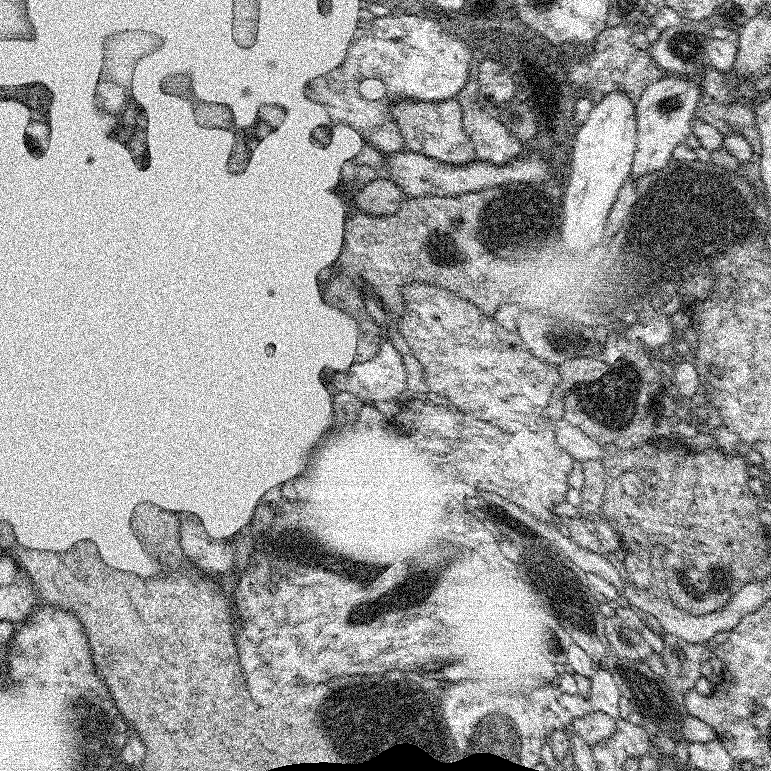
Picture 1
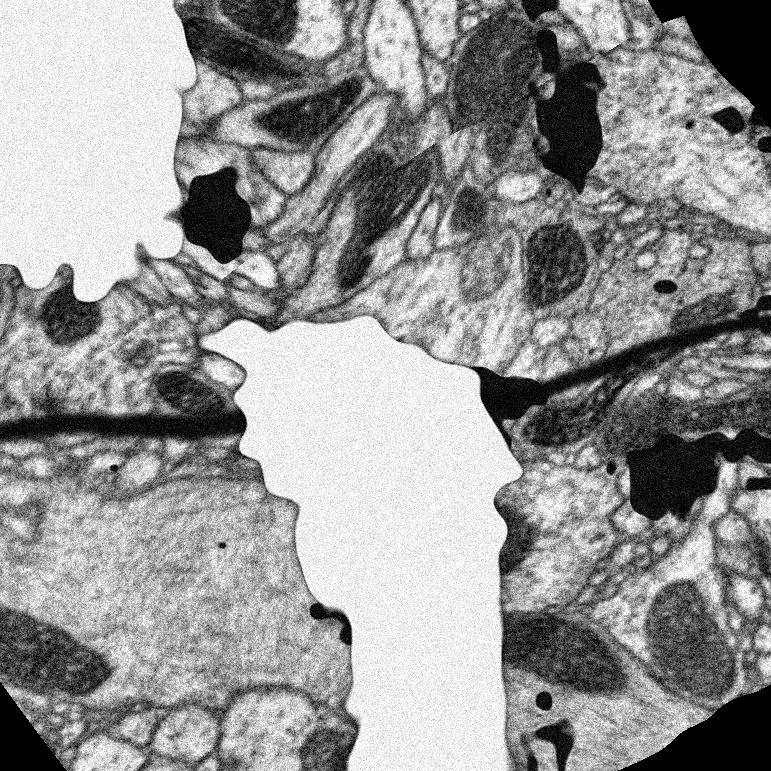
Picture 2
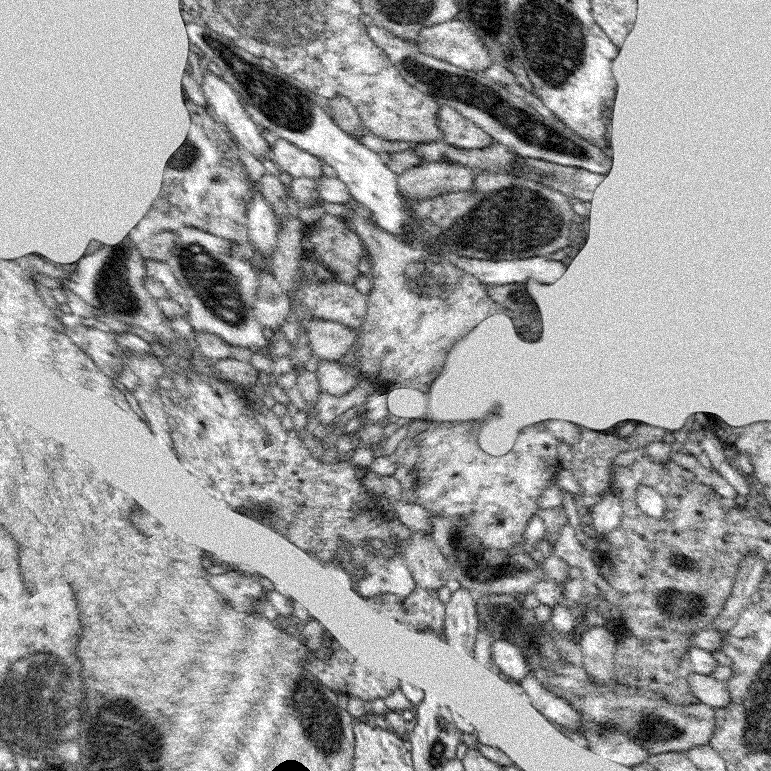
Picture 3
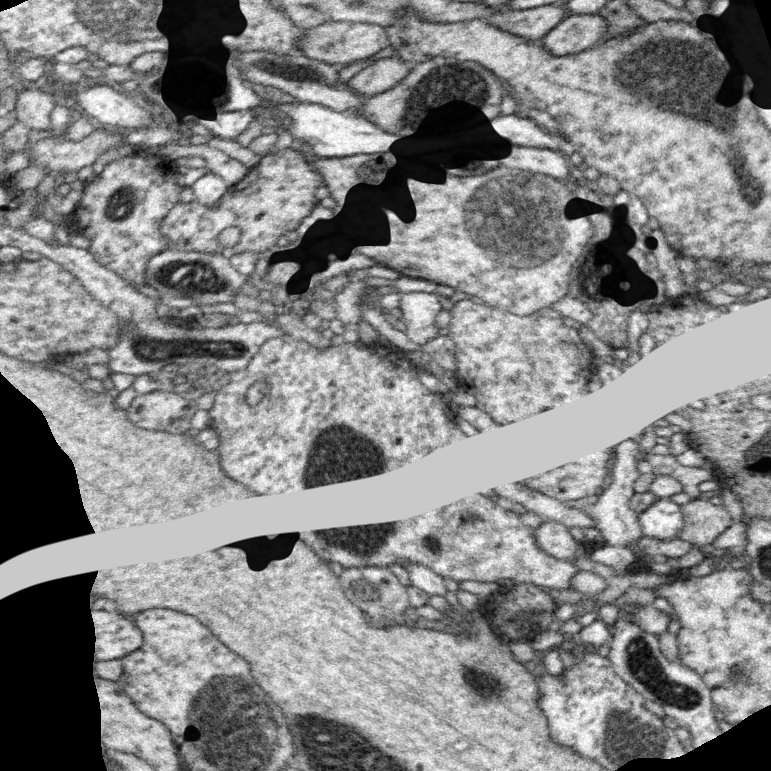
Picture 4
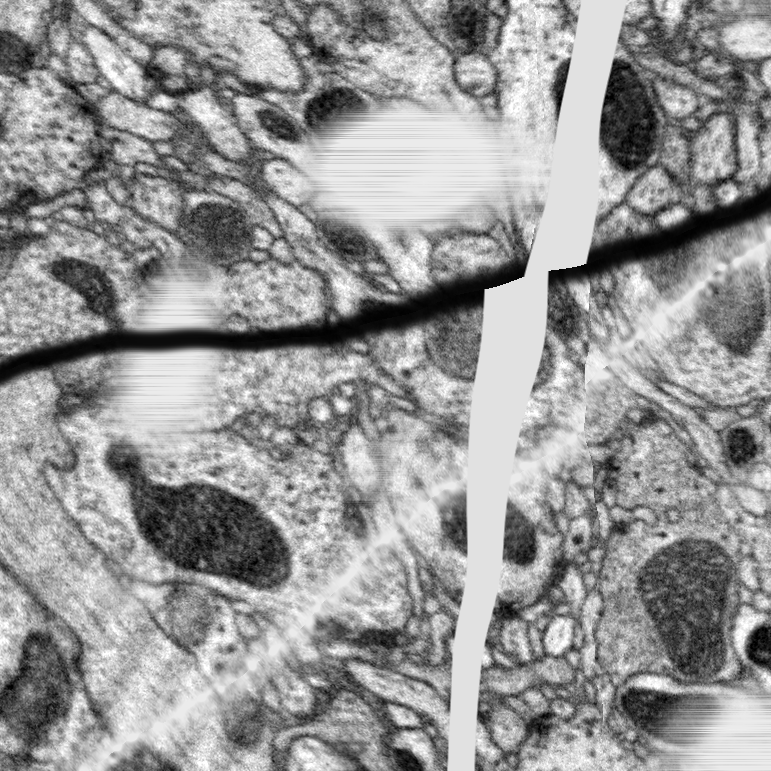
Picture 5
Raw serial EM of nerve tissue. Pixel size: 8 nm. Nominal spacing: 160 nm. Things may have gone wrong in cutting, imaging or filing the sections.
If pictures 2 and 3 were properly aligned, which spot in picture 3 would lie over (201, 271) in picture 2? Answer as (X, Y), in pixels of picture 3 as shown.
(337, 172)

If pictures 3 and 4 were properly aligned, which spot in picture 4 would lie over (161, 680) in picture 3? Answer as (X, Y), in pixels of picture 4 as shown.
(339, 695)

